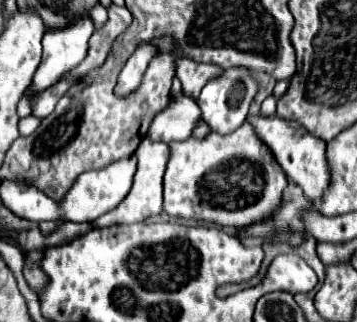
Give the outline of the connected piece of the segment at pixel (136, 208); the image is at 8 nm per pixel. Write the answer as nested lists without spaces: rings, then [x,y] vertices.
[[[145,139],[139,145],[139,149],[135,151],[135,155],[137,155],[137,173],[135,173],[131,191],[127,193],[127,197],[113,211],[101,215],[93,225],[107,227],[107,225],[119,225],[119,223],[137,223],[137,221],[145,221],[151,215],[159,215],[161,213],[161,203],[163,203],[161,187],[163,187],[163,173],[165,173],[165,167],[167,167],[169,145]]]

